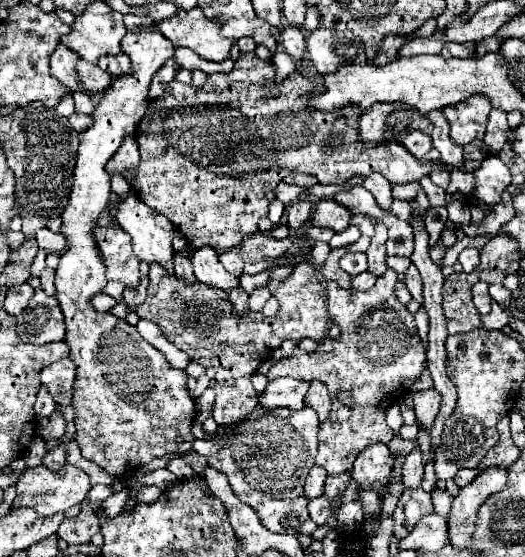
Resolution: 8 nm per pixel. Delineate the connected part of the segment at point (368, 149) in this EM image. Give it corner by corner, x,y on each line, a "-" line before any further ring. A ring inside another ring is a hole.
249,52
239,56
233,72
211,74
203,88
171,82
167,92
159,98
161,104
149,106
145,120
137,128
141,166
137,178
133,178
133,188
139,198
149,208
163,214
193,248
211,246
223,252
255,234
259,218
268,215
269,200
265,194
273,192
289,172
309,172
317,176
321,184
343,184
353,176
369,176
371,172
383,174
389,182
407,184
431,172
431,162
413,158
399,142
359,142
359,114
363,114
363,110
349,106
347,116
341,116
341,112
323,114
311,108
309,96
317,92
317,82
303,78
299,72
287,76
283,88
277,90
275,70
273,62
263,62
255,52

